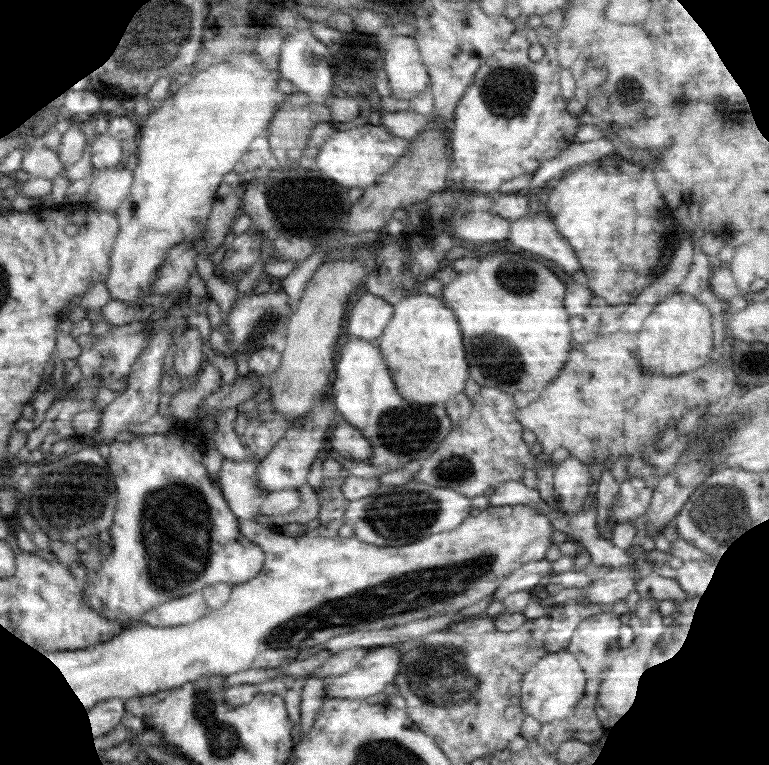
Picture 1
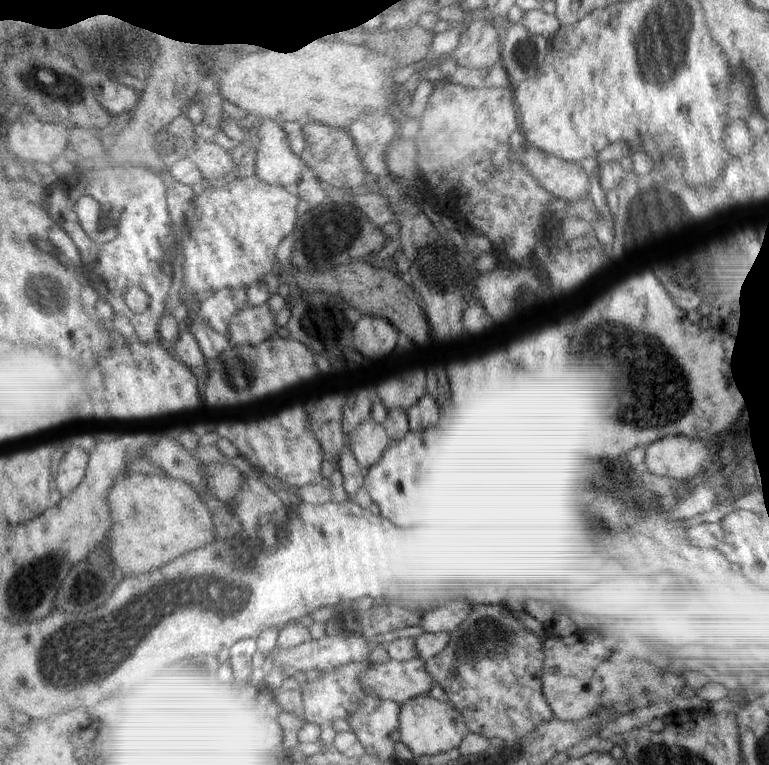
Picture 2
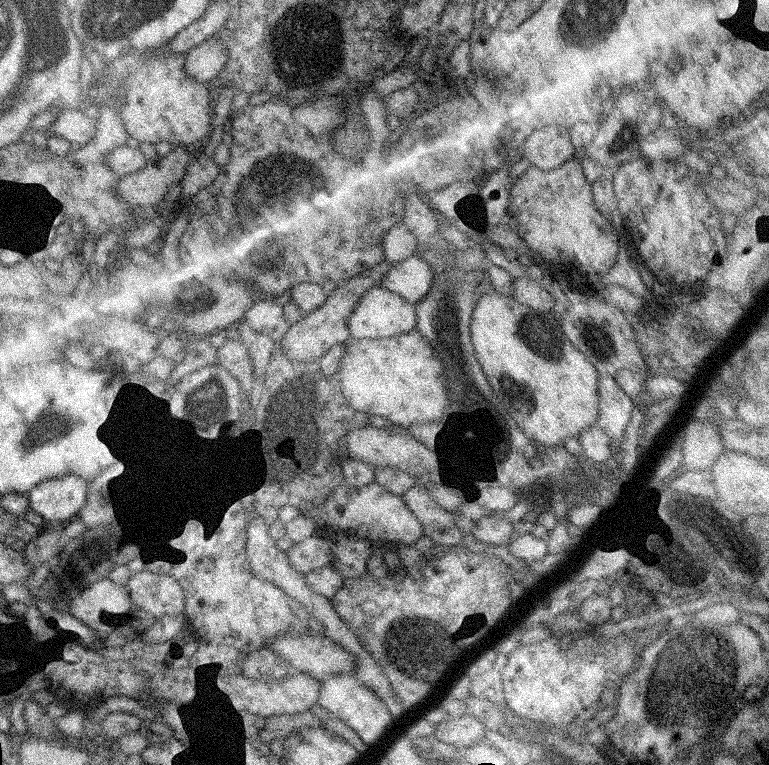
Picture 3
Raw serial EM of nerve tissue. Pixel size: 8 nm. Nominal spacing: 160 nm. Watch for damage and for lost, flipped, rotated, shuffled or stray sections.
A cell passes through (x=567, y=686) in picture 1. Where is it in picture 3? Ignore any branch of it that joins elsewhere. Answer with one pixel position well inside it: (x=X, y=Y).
(x=323, y=763)

